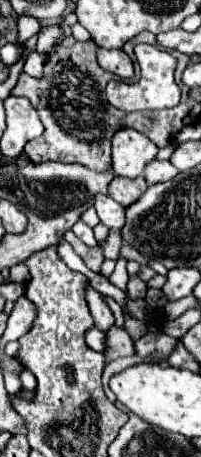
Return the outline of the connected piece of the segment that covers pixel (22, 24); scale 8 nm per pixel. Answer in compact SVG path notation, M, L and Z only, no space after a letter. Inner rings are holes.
M20 16L18 18L18 30L20 30L20 36L18 36L18 40L16 42L26 42L32 34L36 34L38 32L38 28L40 28L40 24L38 24L38 20L34 18L34 16Z

